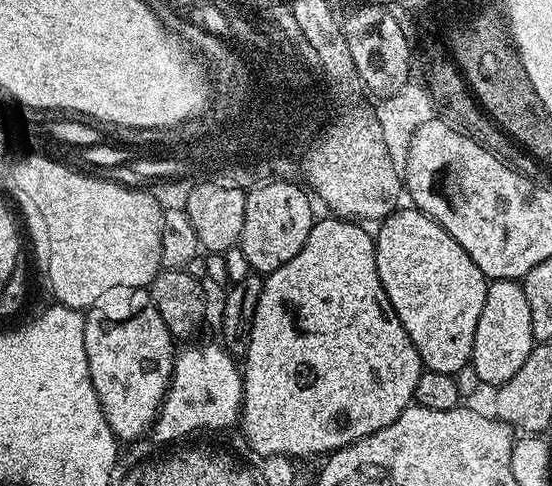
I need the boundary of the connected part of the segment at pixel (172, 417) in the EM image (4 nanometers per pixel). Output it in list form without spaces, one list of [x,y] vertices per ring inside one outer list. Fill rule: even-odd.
[[[218,344],[207,345],[204,349],[187,349],[178,354],[175,359],[175,366],[171,372],[171,383],[167,386],[167,395],[163,398],[163,404],[161,406],[161,412],[158,417],[155,418],[155,424],[153,426],[153,434],[159,441],[175,441],[171,443],[179,443],[182,437],[187,437],[190,433],[195,433],[198,429],[227,429],[230,425],[234,426],[239,419],[239,410],[243,405],[243,375],[240,366],[236,363],[236,360],[227,352],[226,349],[220,347]]]

